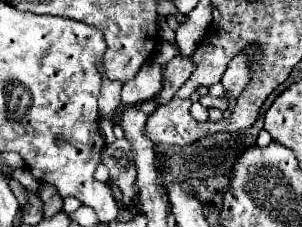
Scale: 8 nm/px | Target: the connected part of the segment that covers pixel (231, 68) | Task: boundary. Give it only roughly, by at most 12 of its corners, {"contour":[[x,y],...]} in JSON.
{"contour":[[248,55],[228,65],[222,85],[238,97],[248,81]]}

